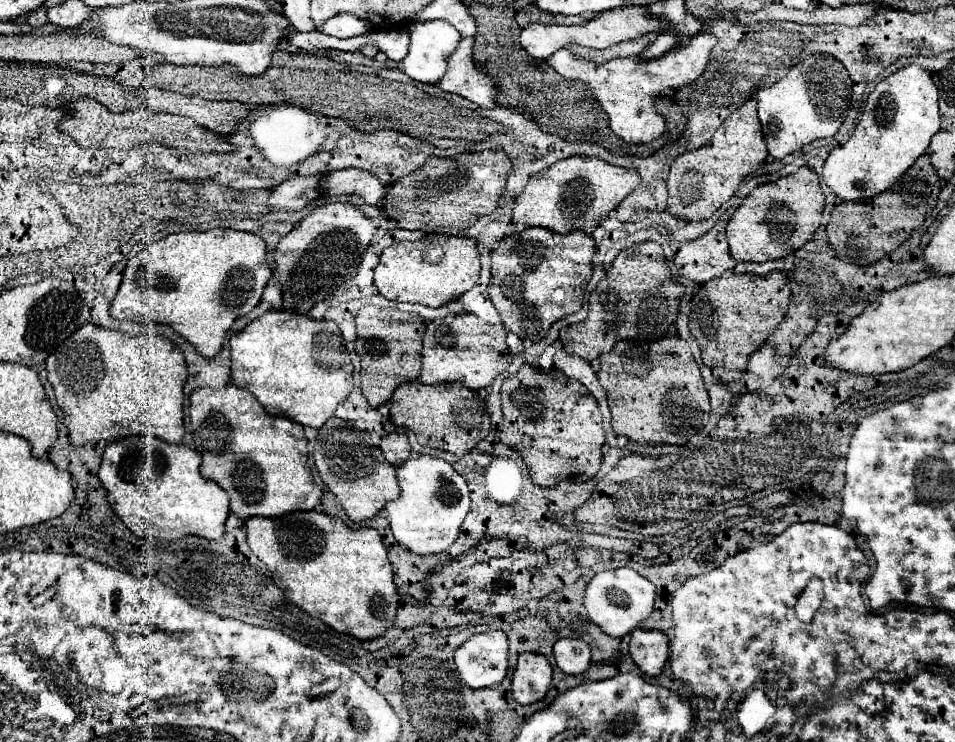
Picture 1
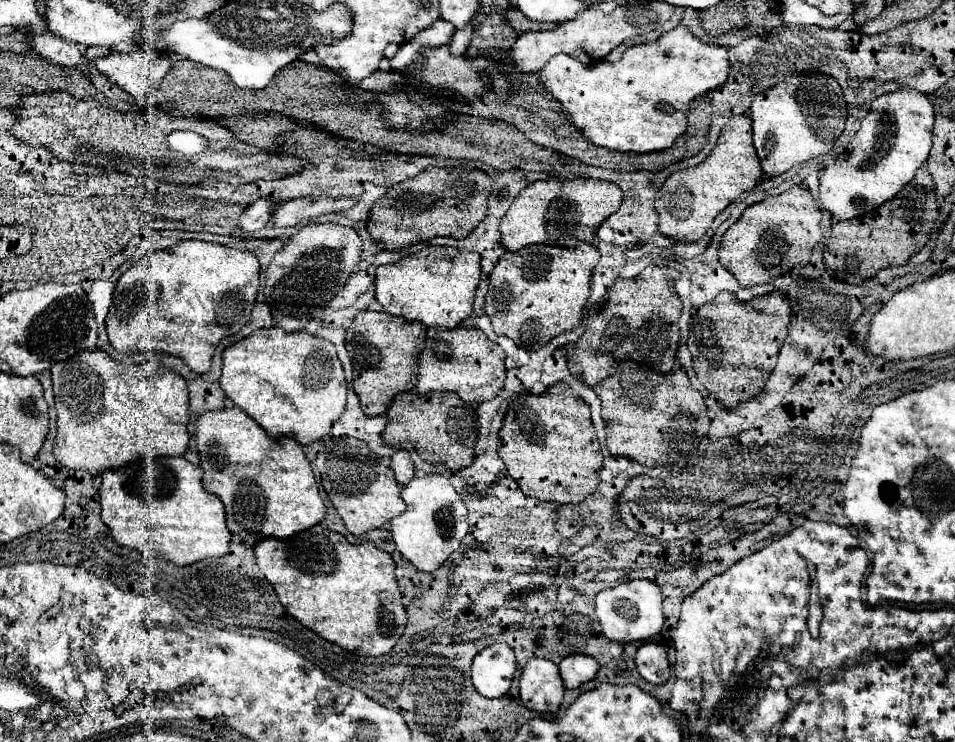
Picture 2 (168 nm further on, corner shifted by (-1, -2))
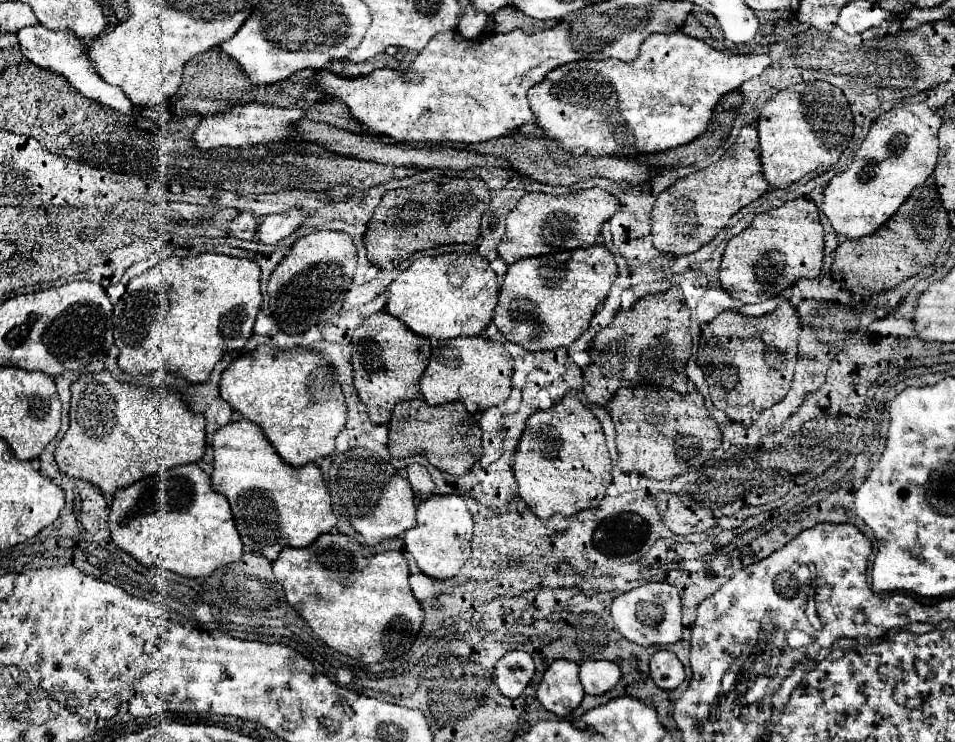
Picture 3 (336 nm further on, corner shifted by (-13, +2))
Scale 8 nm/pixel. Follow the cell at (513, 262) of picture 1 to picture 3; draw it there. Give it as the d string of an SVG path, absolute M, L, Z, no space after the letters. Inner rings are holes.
M599 245L515 261L505 273L493 323L507 341L519 343L527 351L571 345L589 327L595 307L609 295L615 275L613 255Z

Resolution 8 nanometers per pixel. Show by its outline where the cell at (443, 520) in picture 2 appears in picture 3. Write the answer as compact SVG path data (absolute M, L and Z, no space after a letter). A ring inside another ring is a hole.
M429 495L417 507L417 525L405 531L405 551L409 551L421 573L433 579L451 579L459 573L471 553L473 515L461 495Z

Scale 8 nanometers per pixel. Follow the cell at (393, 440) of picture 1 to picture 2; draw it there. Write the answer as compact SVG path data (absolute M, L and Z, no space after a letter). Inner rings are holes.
M397 451L393 457L391 457L391 469L395 473L395 479L399 485L407 485L413 475L415 475L415 469L413 469L413 461L409 457L407 451Z

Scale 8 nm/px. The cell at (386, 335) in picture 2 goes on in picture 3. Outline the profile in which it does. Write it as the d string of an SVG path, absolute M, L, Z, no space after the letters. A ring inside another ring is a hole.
M379 311L367 317L353 333L353 377L361 403L367 407L369 419L377 425L389 423L399 401L419 397L419 379L431 357L431 341L417 337L405 329L403 321Z

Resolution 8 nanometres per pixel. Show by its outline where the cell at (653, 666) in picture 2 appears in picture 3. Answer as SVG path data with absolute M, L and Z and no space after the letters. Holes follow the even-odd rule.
M661 649L661 651L653 653L649 667L651 667L653 681L661 689L675 689L685 679L685 669L683 669L681 661L677 659L675 653L671 653L667 649Z

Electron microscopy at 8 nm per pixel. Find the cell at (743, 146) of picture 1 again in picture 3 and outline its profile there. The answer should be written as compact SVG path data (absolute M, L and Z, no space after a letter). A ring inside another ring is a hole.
M753 125L741 127L737 141L723 153L723 157L703 171L695 171L687 177L677 179L665 189L653 209L653 245L661 253L689 255L699 247L707 245L723 227L731 215L741 207L749 205L769 189L765 175L761 173L761 151L757 129Z

